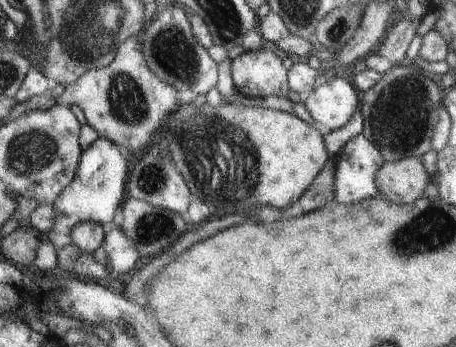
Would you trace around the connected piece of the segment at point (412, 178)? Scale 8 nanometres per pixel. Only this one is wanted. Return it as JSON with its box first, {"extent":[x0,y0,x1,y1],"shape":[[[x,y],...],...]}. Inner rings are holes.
{"extent":[374,157,430,203],"shape":[[[404,157],[395,161],[384,161],[375,172],[374,184],[379,196],[393,203],[411,203],[423,195],[423,189],[430,182],[419,158]]]}

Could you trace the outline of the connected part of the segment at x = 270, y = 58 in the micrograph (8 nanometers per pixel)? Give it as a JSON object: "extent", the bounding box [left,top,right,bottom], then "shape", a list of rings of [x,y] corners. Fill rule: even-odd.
{"extent":[230,47,289,97],"shape":[[[262,47],[231,59],[230,76],[236,93],[247,97],[283,97],[289,89],[281,61]]]}

